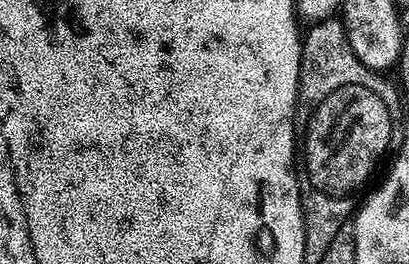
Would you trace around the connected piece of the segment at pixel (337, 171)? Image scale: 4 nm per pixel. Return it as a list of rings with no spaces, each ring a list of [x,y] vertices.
[[[361,83],[357,89],[347,87],[341,93],[337,91],[327,99],[317,119],[313,121],[309,133],[309,145],[321,147],[317,149],[319,155],[317,157],[313,155],[313,163],[321,163],[321,165],[317,169],[309,165],[311,172],[308,175],[313,175],[315,185],[327,189],[332,197],[345,197],[349,191],[357,190],[366,181],[367,175],[374,171],[379,158],[387,150],[388,152],[392,150],[393,109],[385,99],[379,99],[373,93],[387,93],[387,91],[369,87],[367,83]]]

